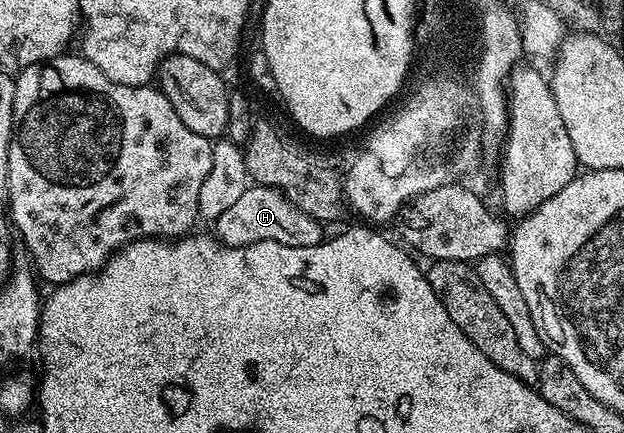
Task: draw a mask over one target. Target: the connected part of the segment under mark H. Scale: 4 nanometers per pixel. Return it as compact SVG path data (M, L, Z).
M256 184L250 185L232 208L227 208L223 216L215 219L215 226L215 237L223 246L250 246L263 240L275 240L295 248L307 248L323 241L320 221L295 208L295 204L291 204L291 200L287 200L279 191Z

